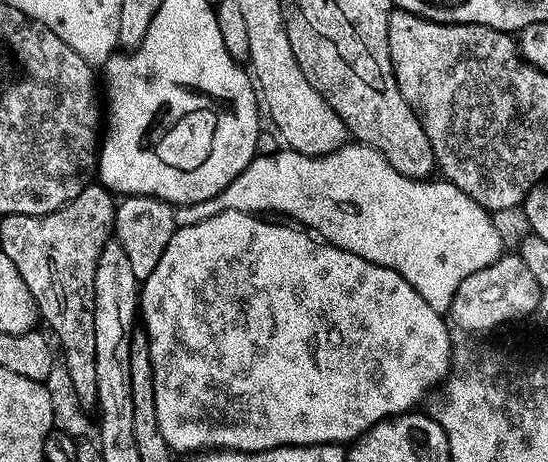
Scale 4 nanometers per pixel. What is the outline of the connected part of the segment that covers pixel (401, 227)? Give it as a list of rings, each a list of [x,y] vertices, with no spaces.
[[[345,143],[324,157],[307,157],[287,147],[281,150],[281,153],[271,151],[253,157],[252,162],[218,195],[202,203],[179,206],[175,210],[177,226],[193,225],[222,211],[257,215],[285,213],[288,216],[285,218],[307,227],[328,244],[337,245],[370,263],[398,271],[398,275],[402,275],[402,279],[406,279],[406,283],[410,283],[410,287],[414,287],[414,291],[418,291],[418,295],[422,295],[422,299],[426,299],[426,303],[441,315],[447,314],[454,291],[458,291],[458,283],[462,283],[466,275],[482,271],[482,267],[494,263],[505,252],[504,241],[488,210],[471,201],[449,181],[410,179],[394,171],[394,167],[390,167],[374,147],[359,143]]]

